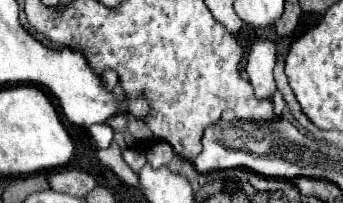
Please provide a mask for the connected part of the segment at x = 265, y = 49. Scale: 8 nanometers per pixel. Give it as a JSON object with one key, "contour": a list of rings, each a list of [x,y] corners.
{"contour":[[[258,39],[256,43],[252,43],[250,53],[248,53],[246,73],[254,87],[256,99],[272,99],[272,95],[276,93],[276,83],[272,77],[274,65],[276,65],[274,43],[264,41],[264,39]]]}

